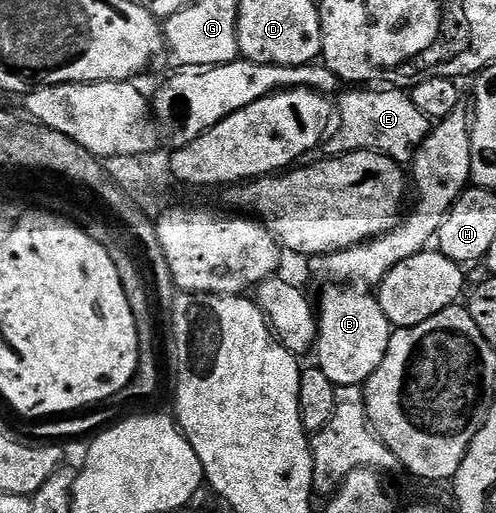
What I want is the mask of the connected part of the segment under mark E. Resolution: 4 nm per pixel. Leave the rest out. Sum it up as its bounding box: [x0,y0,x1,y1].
[325,87,432,163]

